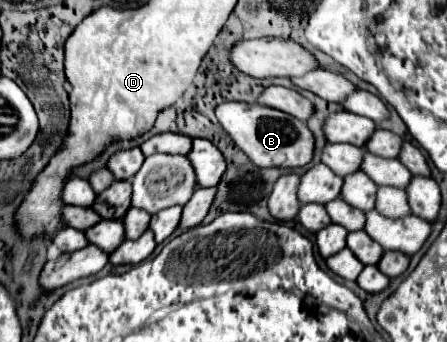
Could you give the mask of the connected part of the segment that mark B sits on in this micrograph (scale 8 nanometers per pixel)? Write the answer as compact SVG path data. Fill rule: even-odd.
M222 102L216 108L216 118L222 128L232 136L236 146L258 166L280 166L280 168L298 168L306 166L314 156L314 134L306 122L268 108L264 104L248 102Z

